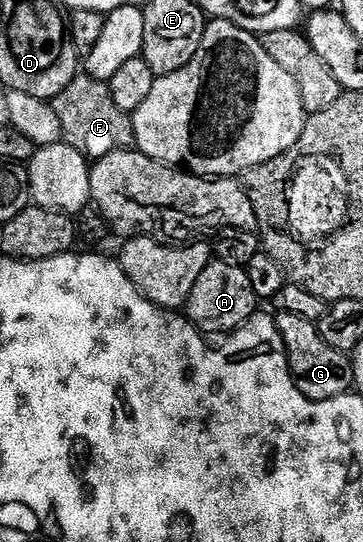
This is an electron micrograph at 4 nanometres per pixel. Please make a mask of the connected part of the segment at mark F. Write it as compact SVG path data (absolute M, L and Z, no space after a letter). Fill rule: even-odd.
M80 74L50 103L61 122L62 143L73 146L73 150L86 156L88 161L100 160L110 152L135 148L135 125L132 117L113 102L110 83Z

